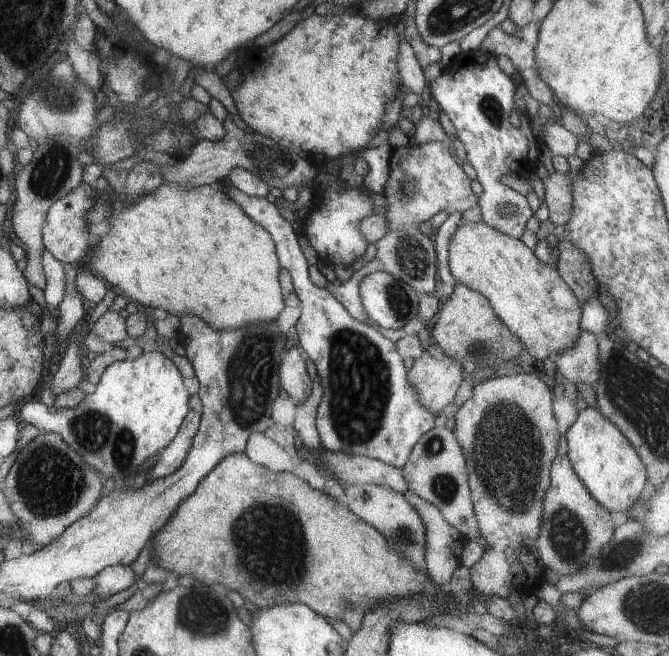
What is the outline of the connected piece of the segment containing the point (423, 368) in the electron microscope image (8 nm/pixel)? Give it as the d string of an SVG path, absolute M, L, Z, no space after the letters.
M428 350L417 358L407 372L407 380L419 394L418 402L433 415L440 414L447 406L454 405L466 375L462 363L452 362L450 356L439 361Z

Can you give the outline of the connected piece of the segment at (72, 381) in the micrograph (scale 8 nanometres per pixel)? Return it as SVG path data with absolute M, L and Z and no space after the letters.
M71 342L64 351L58 371L53 374L50 382L55 395L76 388L84 376L78 344Z

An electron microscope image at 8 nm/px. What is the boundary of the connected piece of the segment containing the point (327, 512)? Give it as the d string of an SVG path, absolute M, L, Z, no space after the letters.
M245 453L225 456L155 532L151 541L155 550L153 564L157 562L160 568L178 577L190 574L195 584L204 590L210 591L212 584L226 580L226 588L234 584L234 588L240 588L240 596L260 608L303 604L332 621L342 621L349 605L354 605L364 616L392 601L447 596L446 589L438 586L429 573L417 569L408 557L394 550L379 530L358 518L344 501L312 488L293 472L276 472L260 466Z

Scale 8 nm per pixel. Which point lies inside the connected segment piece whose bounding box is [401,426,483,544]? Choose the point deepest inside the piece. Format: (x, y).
(436, 470)

